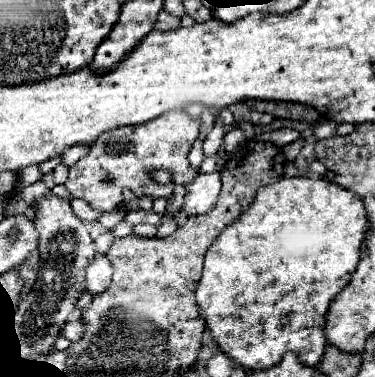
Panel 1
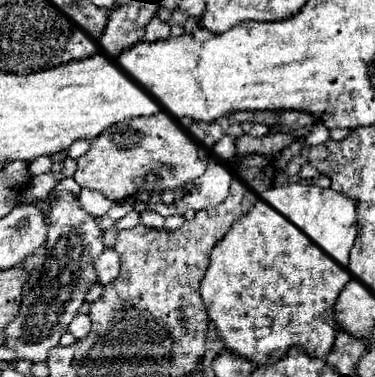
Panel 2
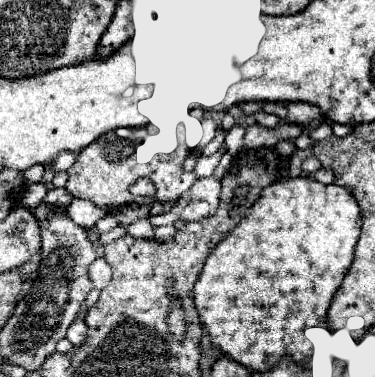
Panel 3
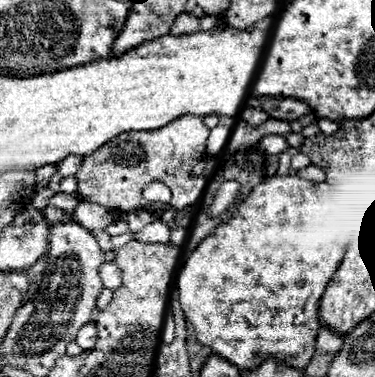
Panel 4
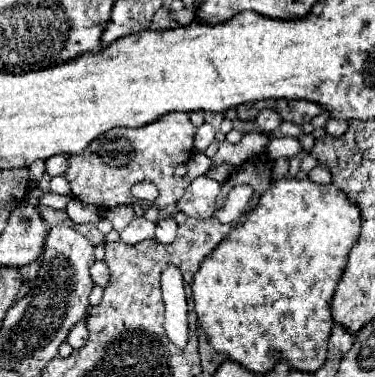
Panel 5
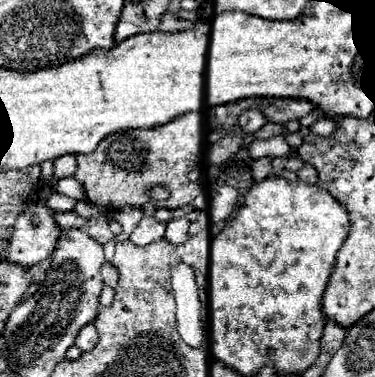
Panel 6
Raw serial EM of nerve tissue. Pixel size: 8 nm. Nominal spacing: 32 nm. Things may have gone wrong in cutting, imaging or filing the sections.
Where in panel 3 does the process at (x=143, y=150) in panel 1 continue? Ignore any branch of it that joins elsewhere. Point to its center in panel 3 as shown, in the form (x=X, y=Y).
(x=103, y=175)

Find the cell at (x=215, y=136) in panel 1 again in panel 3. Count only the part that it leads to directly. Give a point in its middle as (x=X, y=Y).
(x=213, y=147)

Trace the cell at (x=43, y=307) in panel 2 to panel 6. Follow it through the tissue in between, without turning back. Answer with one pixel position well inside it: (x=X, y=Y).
(x=40, y=331)

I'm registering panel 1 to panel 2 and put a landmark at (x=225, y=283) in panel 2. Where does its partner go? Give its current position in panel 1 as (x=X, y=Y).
(x=220, y=288)

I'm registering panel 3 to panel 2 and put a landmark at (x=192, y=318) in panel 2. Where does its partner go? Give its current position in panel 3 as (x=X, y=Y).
(x=187, y=323)

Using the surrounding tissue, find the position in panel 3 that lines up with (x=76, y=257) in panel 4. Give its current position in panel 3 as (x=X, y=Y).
(x=68, y=255)

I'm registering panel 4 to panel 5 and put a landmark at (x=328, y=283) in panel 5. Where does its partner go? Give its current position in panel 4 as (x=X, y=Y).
(x=319, y=281)

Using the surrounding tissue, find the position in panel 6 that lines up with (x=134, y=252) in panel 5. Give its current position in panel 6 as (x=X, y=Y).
(x=144, y=252)

